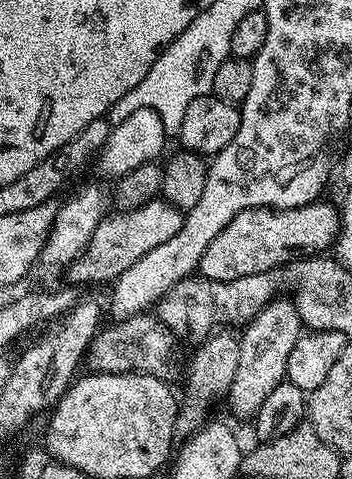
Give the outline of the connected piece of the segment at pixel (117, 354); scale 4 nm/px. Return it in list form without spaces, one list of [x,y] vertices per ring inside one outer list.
[[[152,313],[114,321],[98,329],[89,343],[87,366],[98,374],[150,374],[162,380],[172,379],[175,336]]]

